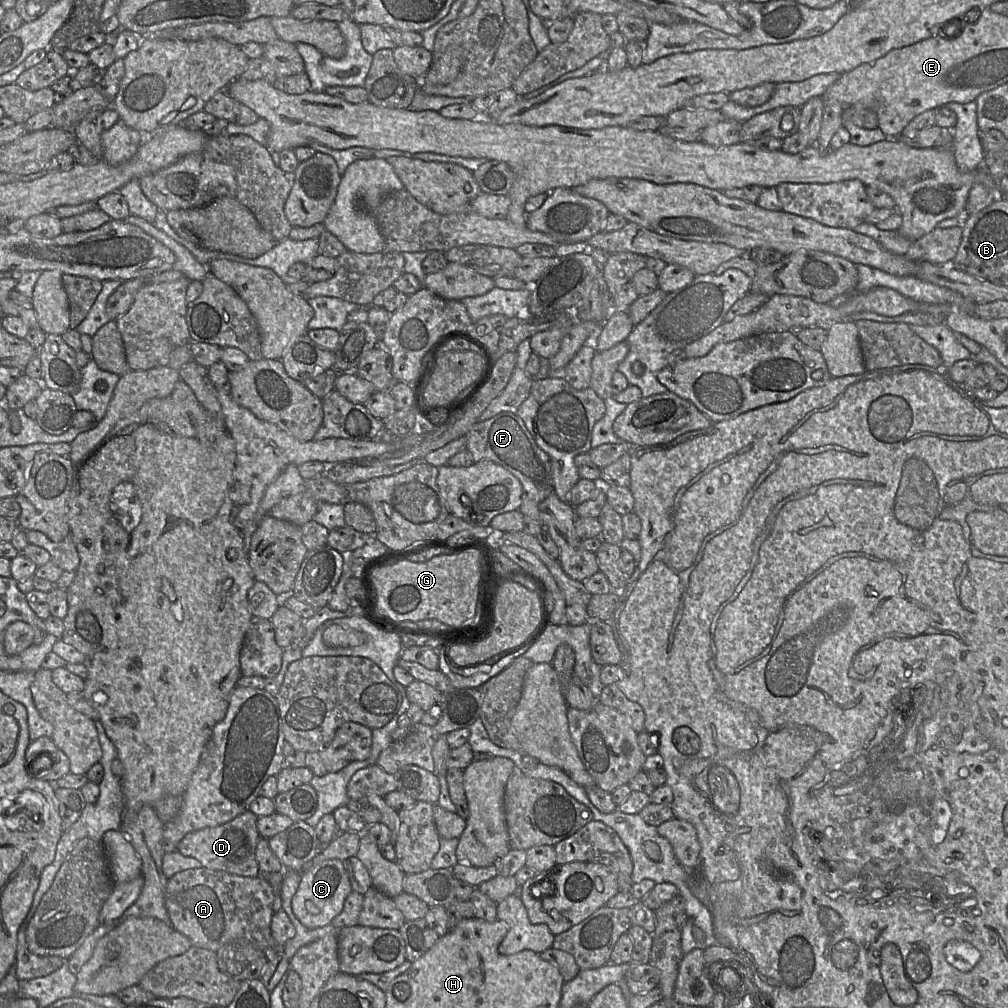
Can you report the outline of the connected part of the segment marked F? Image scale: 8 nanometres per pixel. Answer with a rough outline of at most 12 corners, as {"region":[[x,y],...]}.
{"region":[[501,412],[466,434],[522,485],[519,511],[540,521],[554,491],[551,461],[523,420]]}

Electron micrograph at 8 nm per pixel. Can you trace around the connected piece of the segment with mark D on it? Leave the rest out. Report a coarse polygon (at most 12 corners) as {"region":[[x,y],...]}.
{"region":[[254,813],[190,832],[176,850],[208,869],[259,876]]}

